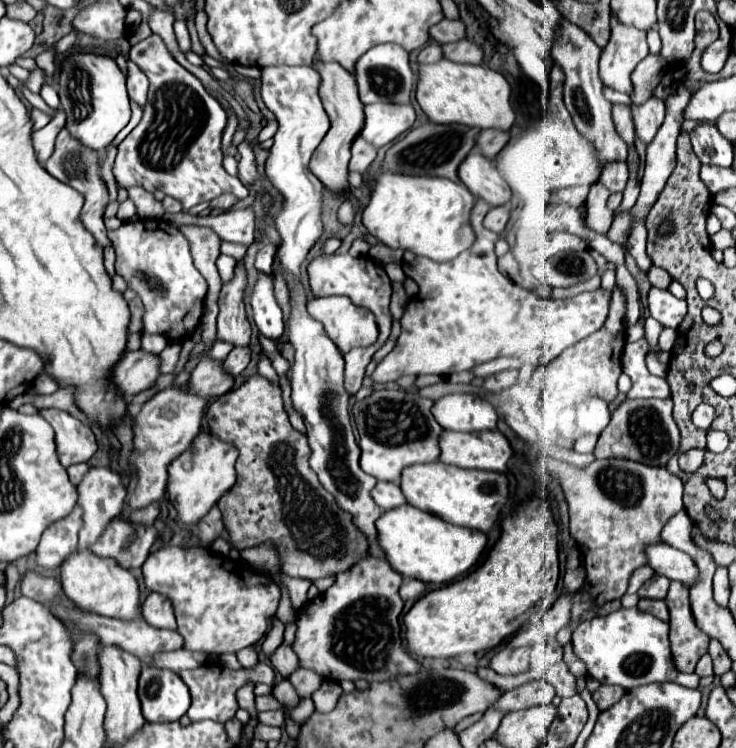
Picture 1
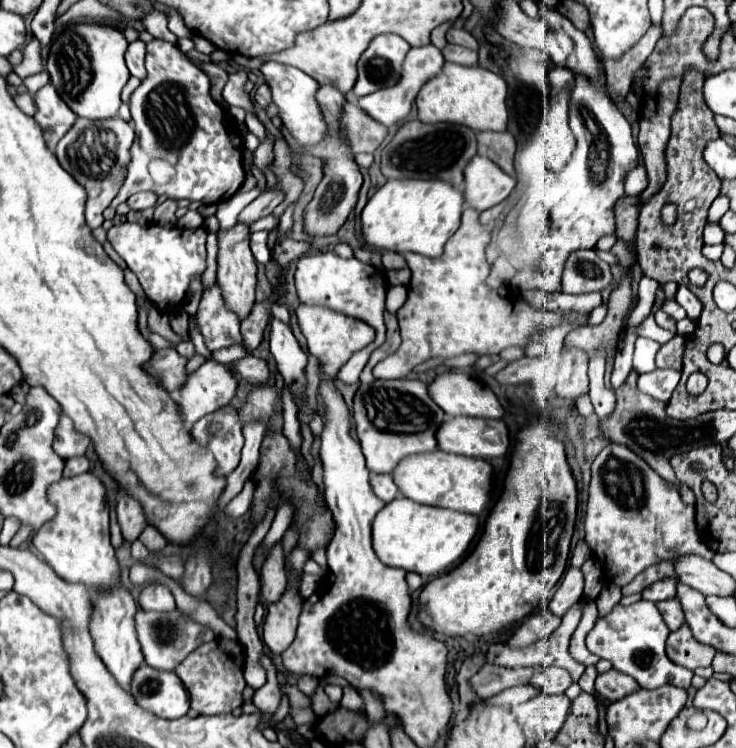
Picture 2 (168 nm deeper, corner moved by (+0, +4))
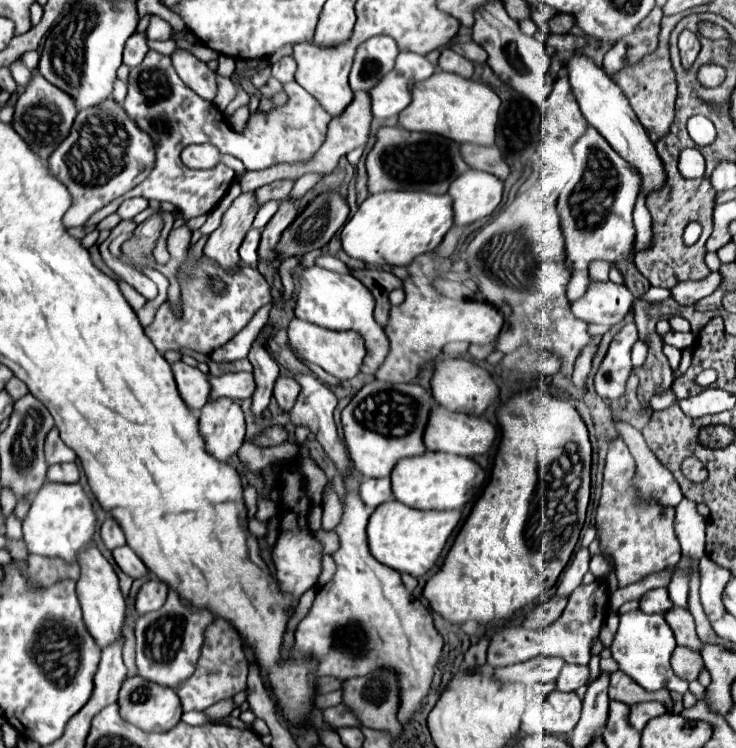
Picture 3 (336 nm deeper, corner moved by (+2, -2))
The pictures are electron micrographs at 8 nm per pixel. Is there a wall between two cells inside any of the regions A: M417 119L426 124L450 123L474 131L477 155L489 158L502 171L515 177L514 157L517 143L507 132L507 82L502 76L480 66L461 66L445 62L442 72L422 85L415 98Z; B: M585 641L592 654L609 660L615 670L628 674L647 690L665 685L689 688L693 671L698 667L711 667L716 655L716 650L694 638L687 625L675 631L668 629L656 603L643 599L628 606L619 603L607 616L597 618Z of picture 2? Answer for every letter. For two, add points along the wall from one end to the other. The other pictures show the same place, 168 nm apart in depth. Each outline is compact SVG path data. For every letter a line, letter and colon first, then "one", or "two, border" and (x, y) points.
A: two, border (506, 131), (482, 130), (475, 133)
B: two, border (671, 631), (665, 641), (665, 653), (675, 663), (692, 671)

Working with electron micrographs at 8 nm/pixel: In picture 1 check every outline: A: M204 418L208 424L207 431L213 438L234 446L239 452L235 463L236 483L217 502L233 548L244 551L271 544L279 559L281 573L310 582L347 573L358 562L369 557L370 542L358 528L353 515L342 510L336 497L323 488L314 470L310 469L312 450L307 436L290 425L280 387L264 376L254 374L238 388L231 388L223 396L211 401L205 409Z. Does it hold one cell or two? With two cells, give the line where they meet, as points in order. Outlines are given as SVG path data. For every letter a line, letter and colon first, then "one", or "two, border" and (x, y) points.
A: one

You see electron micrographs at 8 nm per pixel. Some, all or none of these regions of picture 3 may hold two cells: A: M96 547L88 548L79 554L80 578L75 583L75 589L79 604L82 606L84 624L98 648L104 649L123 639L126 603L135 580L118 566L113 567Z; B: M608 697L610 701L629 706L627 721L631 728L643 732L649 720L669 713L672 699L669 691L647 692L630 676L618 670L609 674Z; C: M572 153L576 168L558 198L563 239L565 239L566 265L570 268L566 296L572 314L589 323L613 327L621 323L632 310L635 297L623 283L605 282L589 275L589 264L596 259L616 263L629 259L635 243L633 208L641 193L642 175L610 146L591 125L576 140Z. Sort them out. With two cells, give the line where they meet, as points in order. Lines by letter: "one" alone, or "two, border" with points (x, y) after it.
A: two, border (114, 567), (119, 589), (126, 602)
B: two, border (629, 706), (639, 701), (647, 700), (664, 701), (669, 706)
C: two, border (589, 275), (585, 291), (570, 303)

